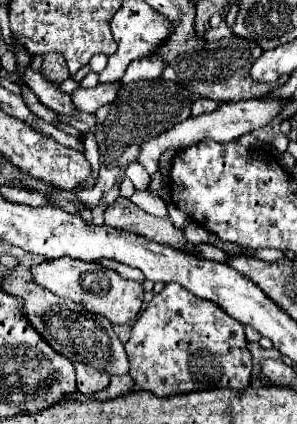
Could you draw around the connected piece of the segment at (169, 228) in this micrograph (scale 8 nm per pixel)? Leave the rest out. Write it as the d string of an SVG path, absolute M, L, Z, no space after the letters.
M116 200L110 208L106 208L104 224L198 256L198 252L194 252L194 244L184 240L184 230L176 228L168 216L156 218L132 204L130 200Z

